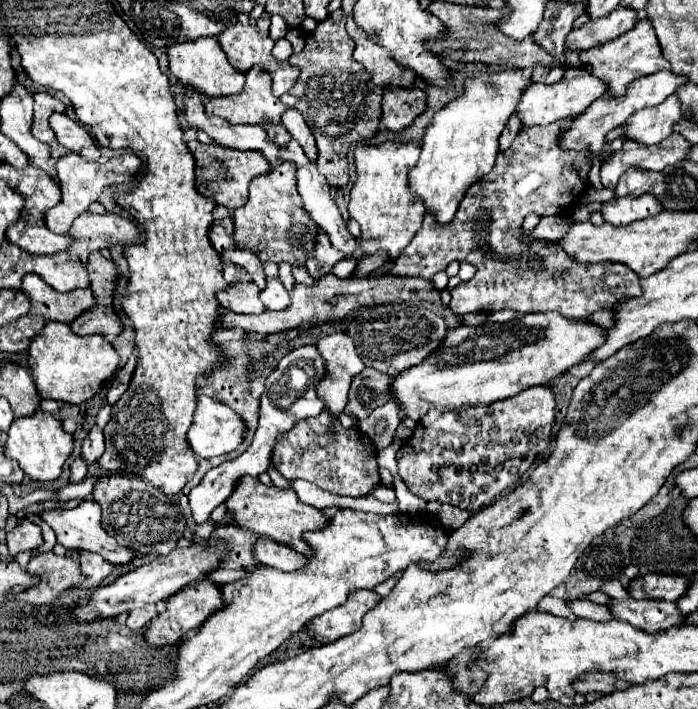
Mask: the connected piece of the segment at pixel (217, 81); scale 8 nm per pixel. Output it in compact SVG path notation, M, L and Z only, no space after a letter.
M199 37L195 41L187 43L175 43L167 47L169 57L169 73L183 85L191 85L199 93L207 97L225 97L241 93L243 89L243 73L237 71L225 57L225 53L219 49L217 37Z

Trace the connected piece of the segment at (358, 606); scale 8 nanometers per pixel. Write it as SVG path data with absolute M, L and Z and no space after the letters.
M359 589L347 597L347 601L319 617L315 621L309 621L307 633L319 641L319 643L331 643L339 637L345 637L359 629L361 617L373 609L375 603L379 603L379 595L369 589Z

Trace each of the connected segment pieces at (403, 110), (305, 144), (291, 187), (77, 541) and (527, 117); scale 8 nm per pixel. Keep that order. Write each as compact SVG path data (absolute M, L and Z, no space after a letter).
M387 85L383 89L381 121L391 131L401 131L425 111L425 93L417 87L401 89Z
M287 109L281 117L281 123L287 127L287 131L291 133L293 139L299 141L299 145L303 147L303 151L307 153L307 157L311 161L315 161L315 153L317 153L317 147L315 147L315 139L311 135L311 129L305 125L301 113L297 109Z
M281 163L271 167L267 175L259 175L249 185L249 199L243 207L233 211L233 239L239 247L251 249L261 261L273 263L305 263L307 253L311 253L315 243L317 225L311 221L309 213L303 209L301 197L295 189L295 165Z
M83 501L83 503L77 505L75 509L43 511L41 517L43 517L43 519L49 523L49 527L57 533L57 541L59 541L61 545L65 545L67 549L85 549L85 551L99 553L99 555L103 555L107 561L111 561L113 565L127 565L127 563L131 563L135 557L139 557L135 551L123 549L121 545L117 545L117 541L105 533L105 529L101 527L101 511L99 511L99 505L95 505L95 501Z
M567 69L563 79L553 85L545 83L533 83L527 87L527 93L523 93L523 101L517 105L517 117L523 127L533 125L549 125L555 121L561 121L565 117L573 117L583 113L597 97L605 93L603 81L595 81L593 77L587 77L583 69Z

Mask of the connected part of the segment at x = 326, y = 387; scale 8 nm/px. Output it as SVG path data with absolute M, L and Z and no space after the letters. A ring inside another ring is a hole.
M333 333L317 341L317 351L325 359L325 375L315 385L317 397L323 399L325 411L335 419L343 413L347 405L347 391L351 379L363 371L363 361L351 343L347 333Z

